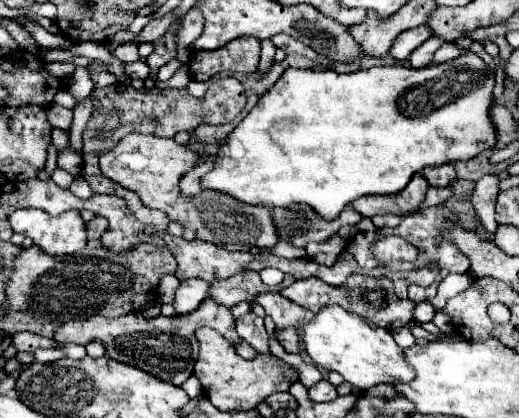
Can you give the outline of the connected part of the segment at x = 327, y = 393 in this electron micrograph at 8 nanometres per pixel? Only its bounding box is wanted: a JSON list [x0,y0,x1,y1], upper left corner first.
[308,380,338,402]

